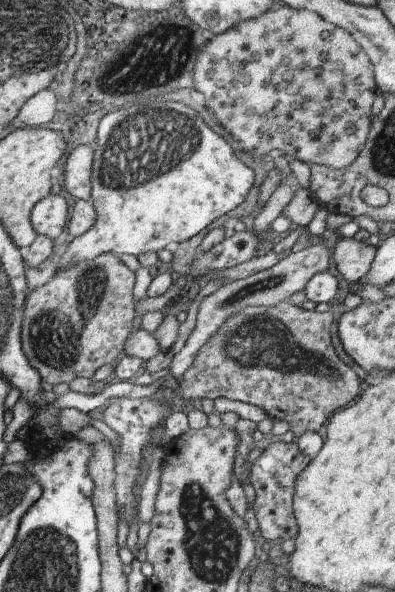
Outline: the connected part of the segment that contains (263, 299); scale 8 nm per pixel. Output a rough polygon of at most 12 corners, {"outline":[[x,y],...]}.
{"outline":[[322,242],[206,295],[171,382],[230,315],[276,306],[328,271]]}

